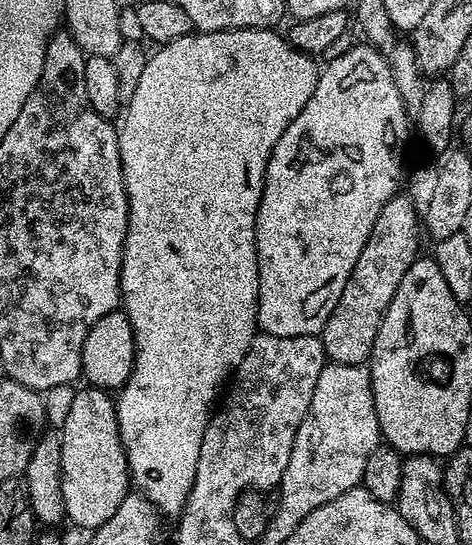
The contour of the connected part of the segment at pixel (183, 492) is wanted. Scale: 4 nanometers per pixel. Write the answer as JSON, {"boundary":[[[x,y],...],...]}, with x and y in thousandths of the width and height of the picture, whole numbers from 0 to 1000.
{"boundary":[[[496,51],[483,59],[413,55],[403,66],[375,70],[375,77],[331,86],[326,94],[314,101],[307,130],[299,134],[299,152],[282,171],[282,180],[258,200],[261,229],[254,226],[248,235],[252,288],[261,299],[269,369],[278,380],[269,435],[261,446],[252,541],[258,571],[269,574],[286,615],[286,670],[278,692],[250,714],[244,758],[252,776],[252,802],[258,804],[261,822],[269,828],[269,859],[278,864],[284,894],[318,925],[328,927],[347,949],[371,950],[388,939],[403,910],[439,778],[451,761],[447,739],[453,738],[472,695],[477,705],[519,657],[521,644],[544,611],[540,578],[549,567],[549,483],[540,457],[540,409],[553,378],[566,299],[578,283],[578,268],[587,268],[587,253],[604,246],[612,224],[621,224],[621,217],[638,209],[646,187],[655,187],[676,149],[680,125],[678,119],[667,119],[674,116],[648,95],[633,95],[606,70],[593,61],[589,66],[574,51]]]}

